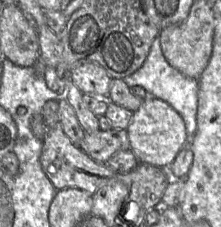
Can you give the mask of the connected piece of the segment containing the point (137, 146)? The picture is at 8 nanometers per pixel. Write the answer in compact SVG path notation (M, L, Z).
M147 93L147 98L144 99L142 105L139 107L139 109L137 111L134 112L131 122L127 128L127 133L128 133L128 137L129 137L131 150L134 153L134 155L136 156L139 163L153 165L153 166L156 166L156 167L159 167L162 169L168 169L170 167L170 165L173 163L173 161L175 160L178 153L181 151L181 149L186 144L186 139L187 139L186 126L185 126L184 120L181 117L181 115L165 101L160 100L155 97L148 97L148 93Z

